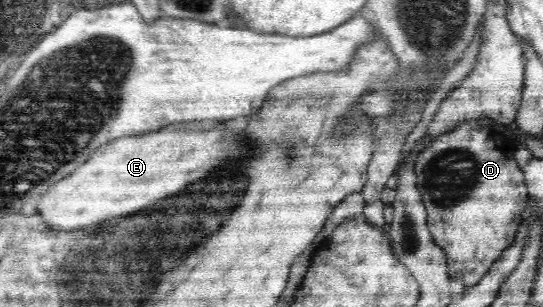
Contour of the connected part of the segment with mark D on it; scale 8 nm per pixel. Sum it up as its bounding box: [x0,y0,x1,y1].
[415,120,527,288]

